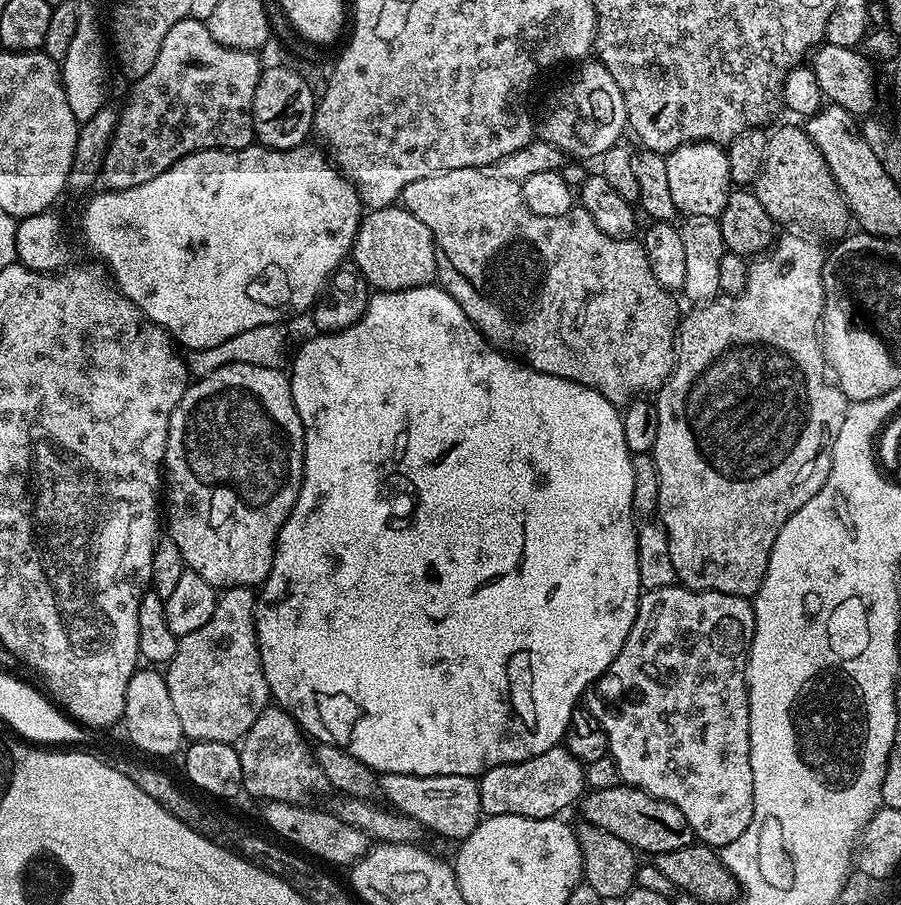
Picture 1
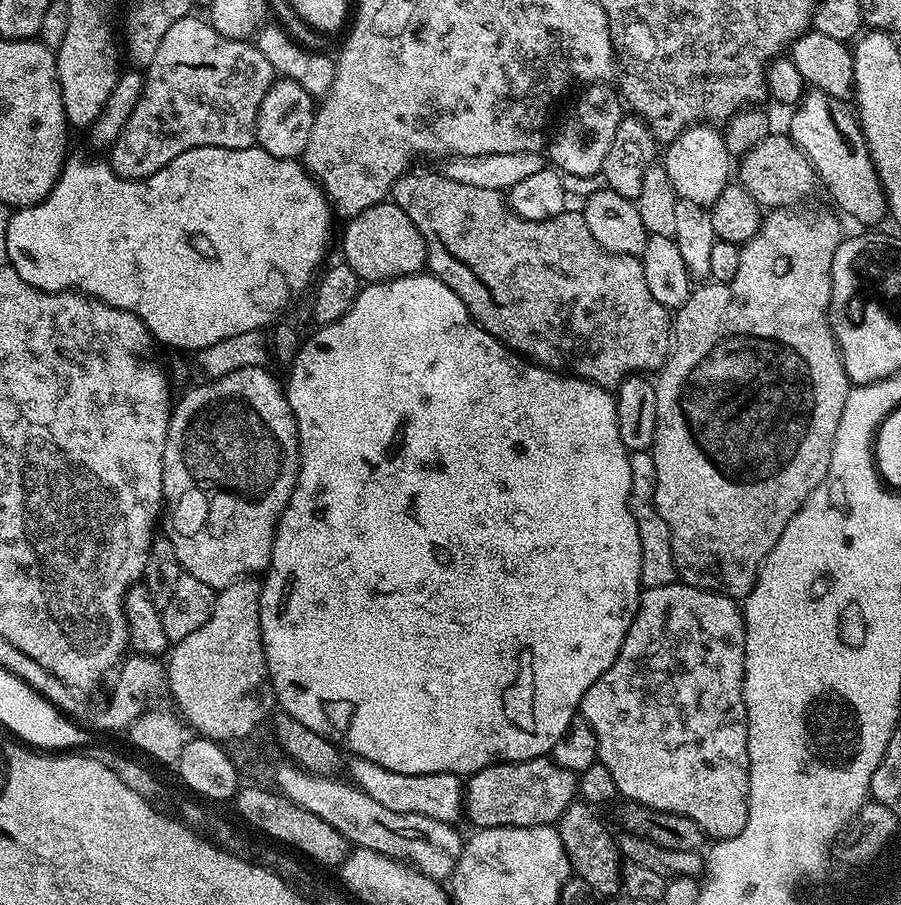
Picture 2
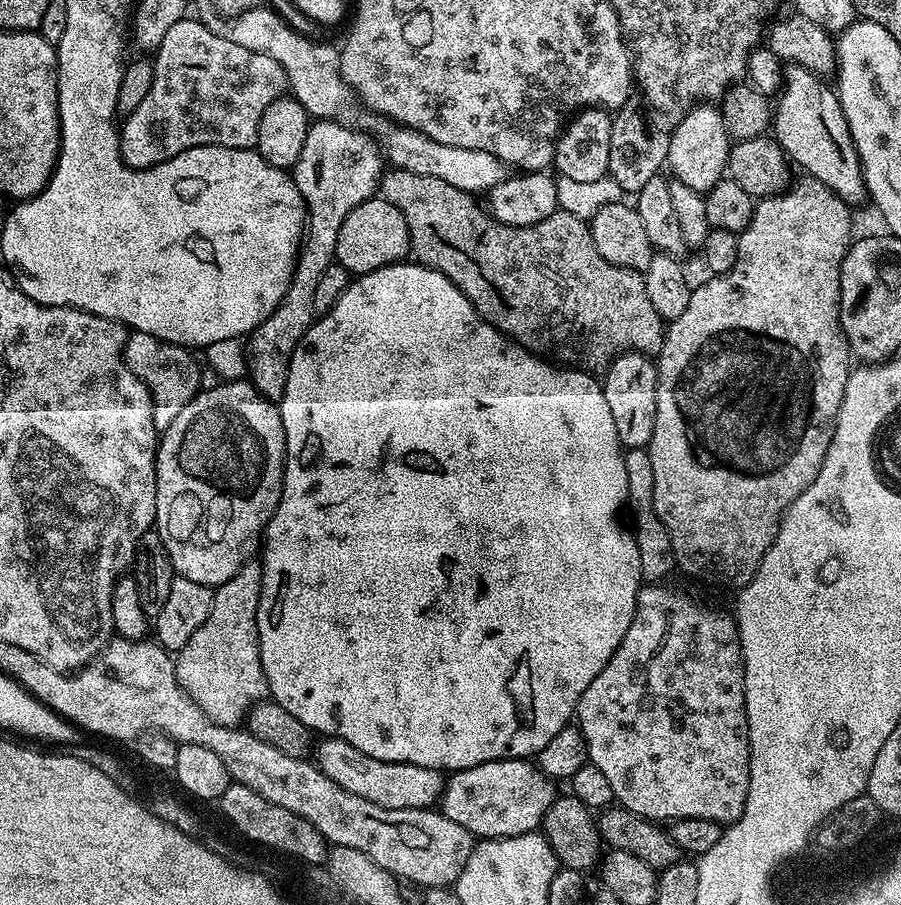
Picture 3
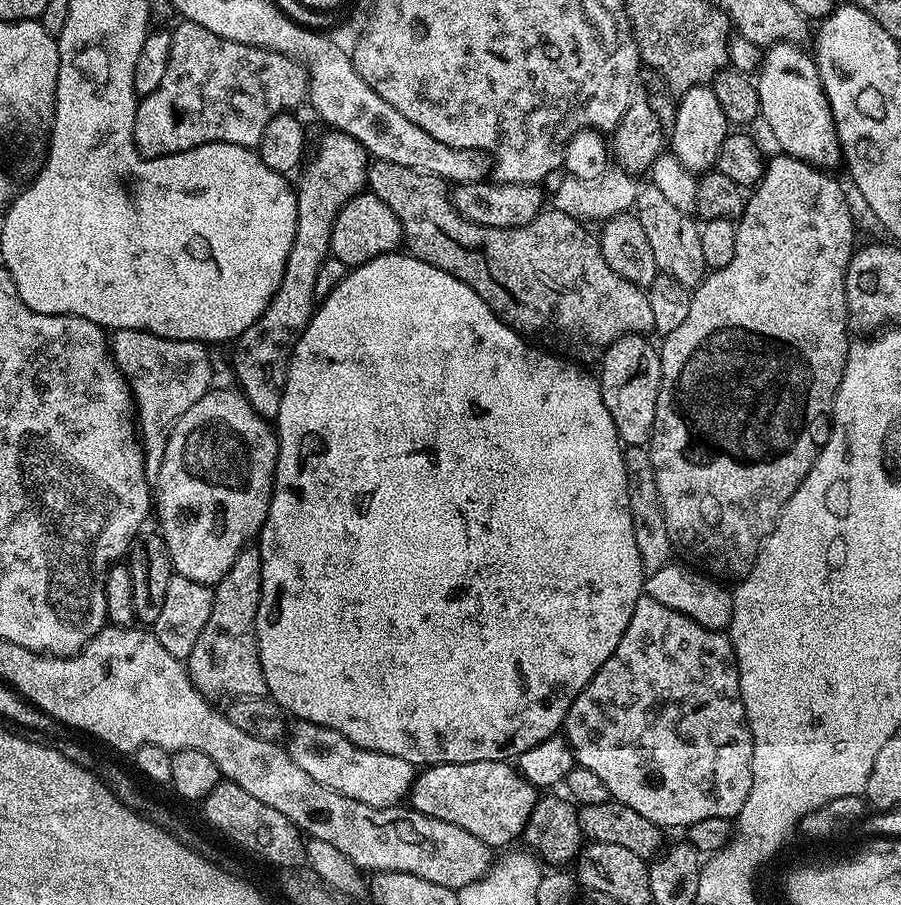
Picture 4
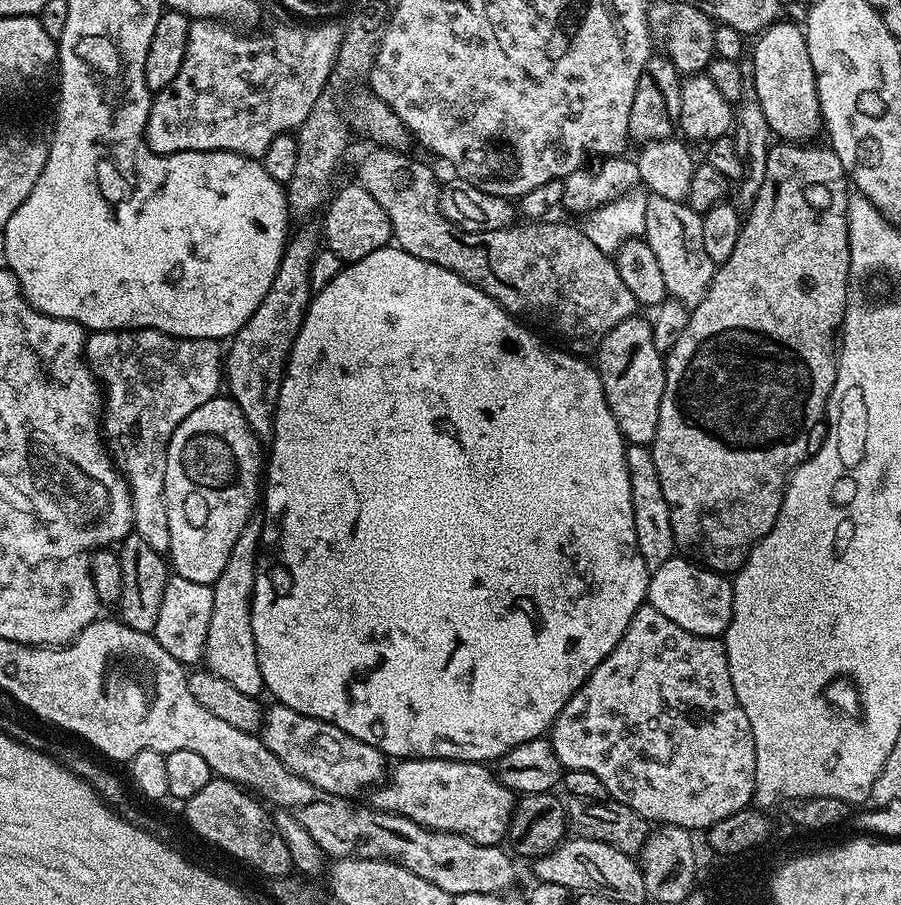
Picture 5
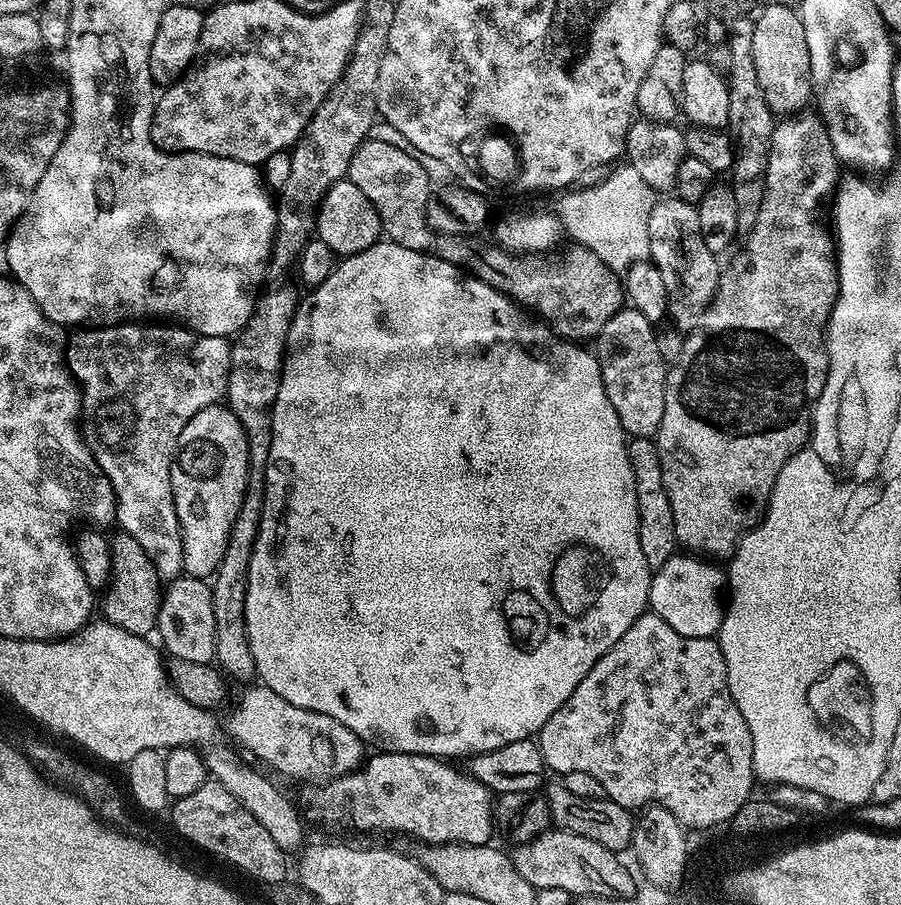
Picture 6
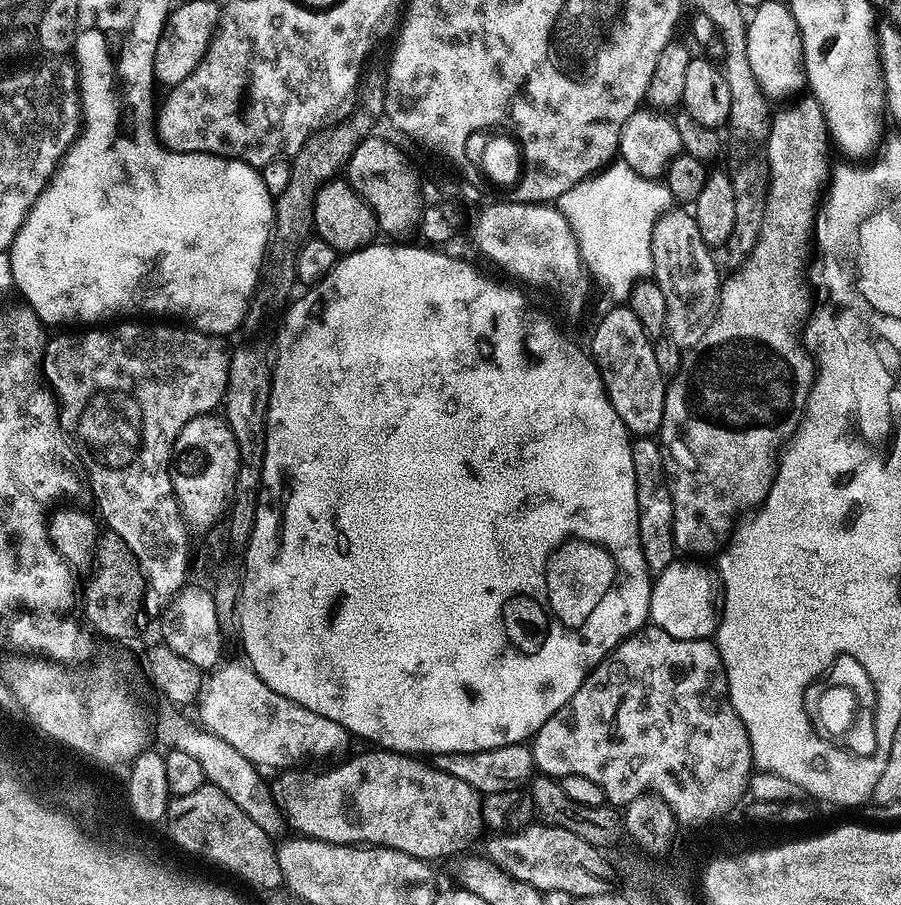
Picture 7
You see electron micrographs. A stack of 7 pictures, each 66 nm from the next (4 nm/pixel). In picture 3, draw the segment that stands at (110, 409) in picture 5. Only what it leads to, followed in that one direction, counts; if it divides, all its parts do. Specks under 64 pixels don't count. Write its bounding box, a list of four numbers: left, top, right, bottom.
[124,332,201,430]

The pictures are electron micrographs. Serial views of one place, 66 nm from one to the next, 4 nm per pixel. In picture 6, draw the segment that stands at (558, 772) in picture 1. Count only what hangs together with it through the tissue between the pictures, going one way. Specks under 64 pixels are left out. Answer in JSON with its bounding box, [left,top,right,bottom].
[308,751,494,846]

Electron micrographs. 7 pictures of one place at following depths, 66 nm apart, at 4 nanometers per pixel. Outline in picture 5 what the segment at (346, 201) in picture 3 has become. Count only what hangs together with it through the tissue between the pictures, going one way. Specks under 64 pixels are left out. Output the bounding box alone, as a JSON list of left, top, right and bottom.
[226,226,318,438]

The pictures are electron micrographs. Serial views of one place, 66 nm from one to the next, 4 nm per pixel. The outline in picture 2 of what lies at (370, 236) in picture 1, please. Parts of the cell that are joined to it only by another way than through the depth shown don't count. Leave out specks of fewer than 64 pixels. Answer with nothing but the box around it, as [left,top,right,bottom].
[343,202,428,282]

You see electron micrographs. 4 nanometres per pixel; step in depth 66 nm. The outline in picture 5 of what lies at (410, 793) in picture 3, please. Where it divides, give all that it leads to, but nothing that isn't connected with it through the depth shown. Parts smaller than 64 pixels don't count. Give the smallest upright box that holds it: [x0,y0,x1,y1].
[262,703,386,798]

